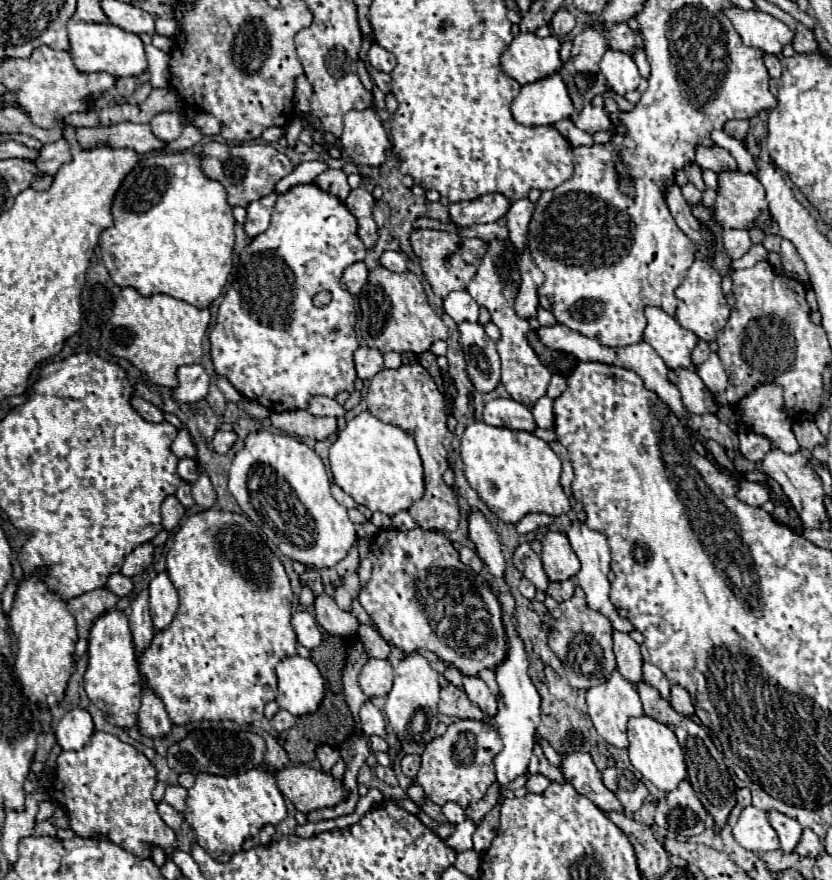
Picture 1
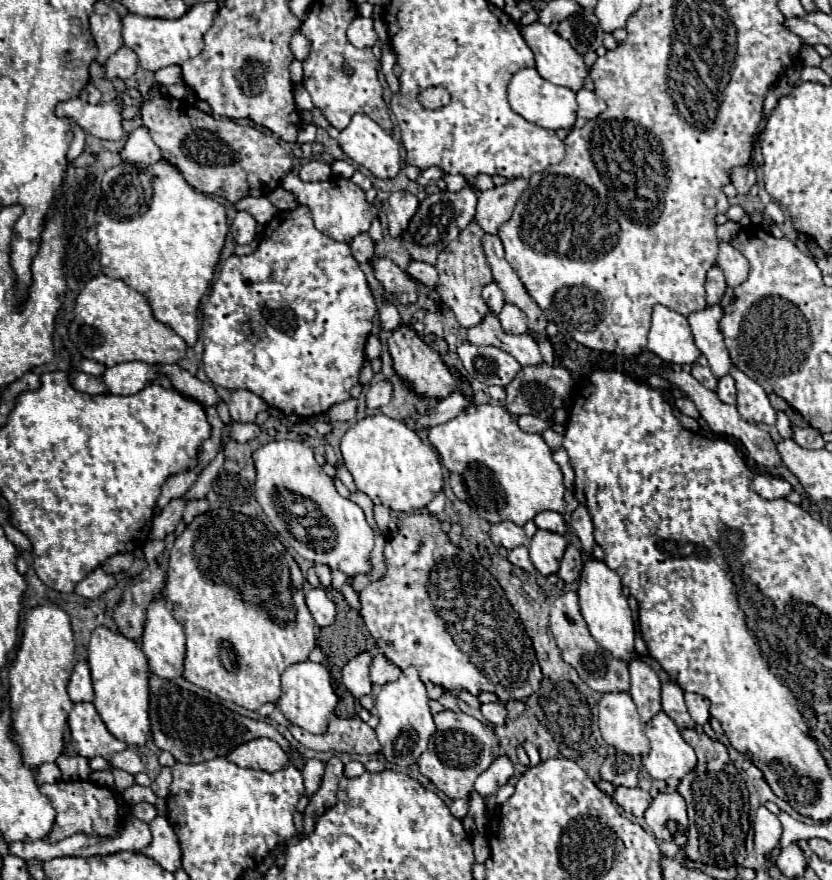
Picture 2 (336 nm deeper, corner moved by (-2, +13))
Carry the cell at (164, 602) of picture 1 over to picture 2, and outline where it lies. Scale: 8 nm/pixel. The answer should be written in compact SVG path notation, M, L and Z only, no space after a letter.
M164 598L152 600L142 636L142 652L150 670L160 678L180 678L186 654L184 642L184 630L166 608Z

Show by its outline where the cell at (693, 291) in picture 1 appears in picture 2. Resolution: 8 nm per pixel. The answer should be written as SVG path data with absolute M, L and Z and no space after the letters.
M708 306L704 308L702 312L694 312L688 316L688 322L690 322L690 328L692 328L692 336L694 336L694 342L698 346L698 350L708 358L708 368L714 372L716 378L722 378L724 374L728 374L732 362L730 362L730 356L728 356L728 348L724 344L724 336L720 332L720 322L722 318L722 308L720 306Z

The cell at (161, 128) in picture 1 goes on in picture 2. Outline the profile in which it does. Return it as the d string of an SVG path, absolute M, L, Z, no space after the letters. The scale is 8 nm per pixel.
M140 126L138 130L134 130L130 136L128 136L128 142L126 146L122 148L120 152L120 158L124 162L130 162L130 164L156 164L158 160L162 160L160 156L160 150L158 146L152 142L148 130L144 126Z

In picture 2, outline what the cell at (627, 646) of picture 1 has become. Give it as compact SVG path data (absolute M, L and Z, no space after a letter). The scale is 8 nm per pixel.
M640 658L632 660L630 664L630 696L638 708L640 720L642 724L646 724L650 718L654 718L660 710L660 680L656 676L656 672L644 664Z

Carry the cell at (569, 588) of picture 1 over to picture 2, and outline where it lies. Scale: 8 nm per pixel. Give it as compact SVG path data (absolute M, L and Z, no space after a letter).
M570 544L570 546L566 548L566 552L564 552L562 562L560 562L558 576L560 576L566 584L570 584L570 582L574 582L574 580L580 576L580 572L582 572L582 554L580 554L580 550L578 550L574 544Z

